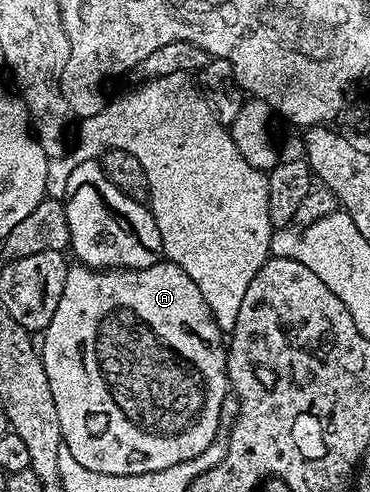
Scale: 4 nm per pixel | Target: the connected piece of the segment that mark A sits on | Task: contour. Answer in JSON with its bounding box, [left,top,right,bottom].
[42,262,230,476]

